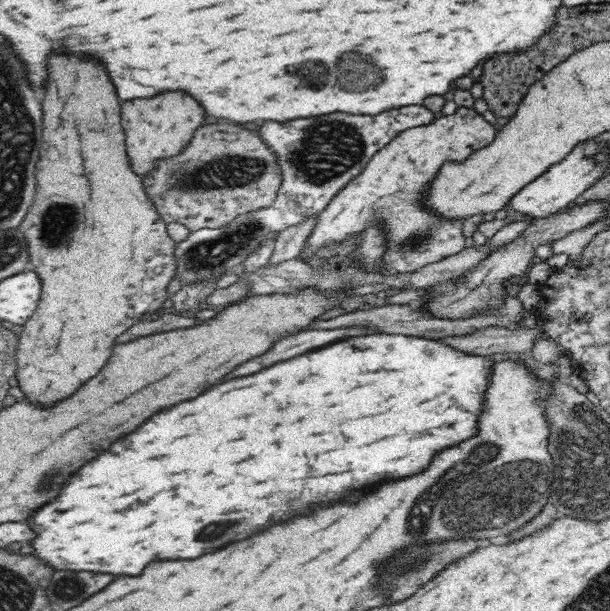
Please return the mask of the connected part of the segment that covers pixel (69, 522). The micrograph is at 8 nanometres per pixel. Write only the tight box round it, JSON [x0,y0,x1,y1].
[29,332,493,576]

